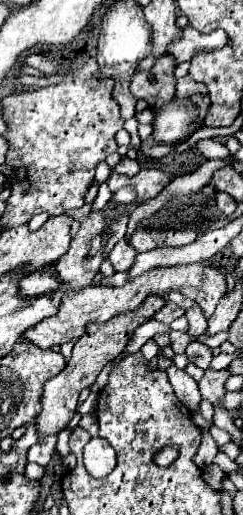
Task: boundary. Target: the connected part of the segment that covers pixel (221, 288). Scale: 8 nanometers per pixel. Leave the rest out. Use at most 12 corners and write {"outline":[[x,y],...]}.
{"outline":[[208,263],[156,267],[122,287],[66,293],[22,339],[40,349],[180,291],[210,317],[226,277]]}

